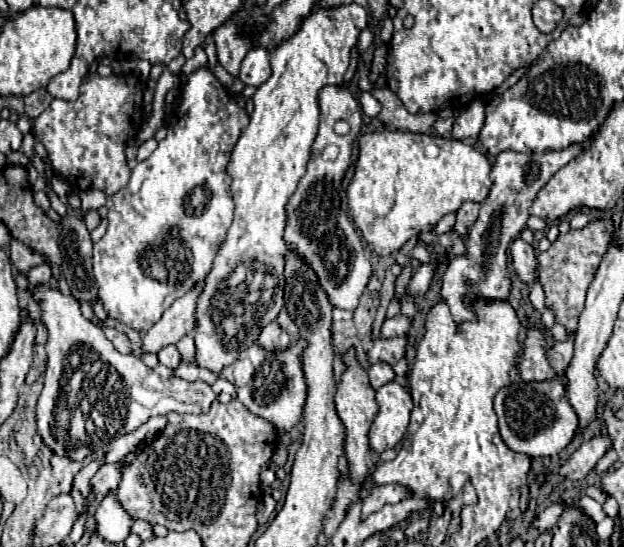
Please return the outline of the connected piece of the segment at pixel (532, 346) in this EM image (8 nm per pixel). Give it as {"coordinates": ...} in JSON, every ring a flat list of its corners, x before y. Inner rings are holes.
{"coordinates":[[529,328,525,336,523,360,519,364,519,372,525,382,531,382,531,380,543,382,543,380,555,378,555,370,547,362,547,348,543,344,545,344,543,332,539,328]]}

